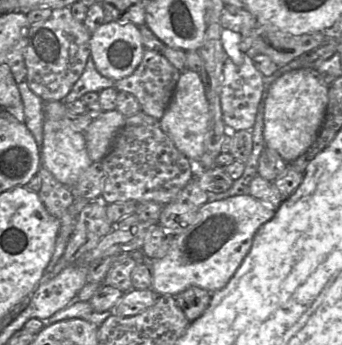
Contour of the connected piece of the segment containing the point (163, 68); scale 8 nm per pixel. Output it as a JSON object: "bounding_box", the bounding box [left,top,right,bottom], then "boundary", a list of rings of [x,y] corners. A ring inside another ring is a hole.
{"bounding_box":[114,49,180,120],"boundary":[[[145,49],[138,67],[131,75],[114,81],[114,88],[132,94],[141,111],[160,120],[169,105],[180,74],[161,52]]]}

